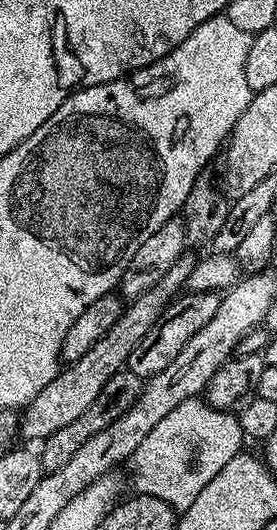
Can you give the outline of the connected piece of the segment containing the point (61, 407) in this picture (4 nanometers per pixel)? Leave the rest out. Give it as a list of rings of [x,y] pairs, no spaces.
[[[183,254],[176,266],[172,266],[172,270],[168,270],[168,274],[164,274],[164,278],[156,282],[156,286],[152,286],[152,290],[144,290],[144,294],[125,305],[120,319],[110,327],[108,334],[104,334],[104,338],[100,338],[100,342],[93,344],[92,350],[88,350],[84,358],[80,358],[75,364],[66,364],[58,376],[52,378],[52,382],[48,382],[48,386],[44,386],[44,390],[40,390],[40,394],[36,394],[36,398],[32,398],[30,403],[21,409],[21,439],[35,442],[47,440],[49,436],[56,434],[56,430],[68,426],[68,422],[76,422],[76,418],[80,418],[80,414],[84,414],[84,410],[88,410],[88,406],[96,402],[96,394],[104,390],[108,378],[129,365],[132,350],[136,350],[136,342],[140,342],[140,338],[144,338],[144,334],[152,330],[152,326],[162,317],[163,310],[171,300],[185,289],[188,274],[192,274],[195,263],[195,257]]]

